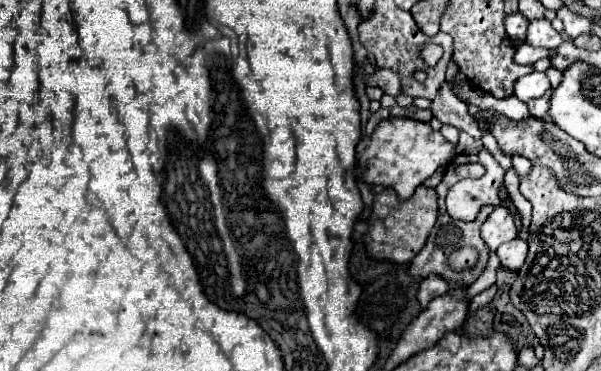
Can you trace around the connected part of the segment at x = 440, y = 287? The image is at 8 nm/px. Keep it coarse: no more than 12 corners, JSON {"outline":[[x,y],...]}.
{"outline":[[438,274],[420,284],[420,306],[432,298],[446,294],[448,282]]}

